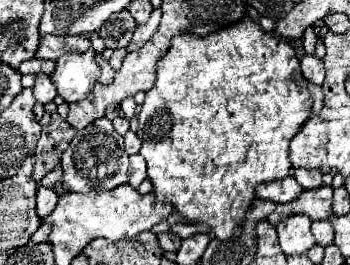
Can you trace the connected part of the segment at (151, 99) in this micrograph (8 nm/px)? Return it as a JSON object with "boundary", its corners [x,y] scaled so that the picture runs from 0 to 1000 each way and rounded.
{"boundary":[[[711,60],[694,68],[694,75],[683,75],[683,91],[660,91],[649,106],[631,106],[626,121],[603,121],[591,136],[563,136],[551,121],[529,121],[529,128],[500,136],[489,151],[483,196],[449,234],[443,317],[437,317],[437,332],[426,347],[414,347],[414,385],[403,400],[397,491],[391,491],[391,513],[409,528],[403,589],[420,611],[420,664],[437,687],[443,747],[454,762],[489,762],[500,777],[500,792],[511,808],[523,808],[529,823],[540,823],[540,830],[586,838],[586,845],[603,838],[603,883],[614,898],[626,898],[626,906],[671,891],[689,868],[689,853],[694,853],[706,785],[729,755],[729,702],[746,694],[746,687],[774,687],[774,679],[814,672],[826,657],[826,642],[831,642],[826,528],[877,460],[877,445],[889,430],[889,392],[894,392],[894,370],[889,370],[889,355],[877,340],[877,317],[866,302],[866,279],[860,279],[860,257],[854,257],[854,219],[849,219],[849,196],[843,196],[837,166],[820,143],[769,136]]]}

